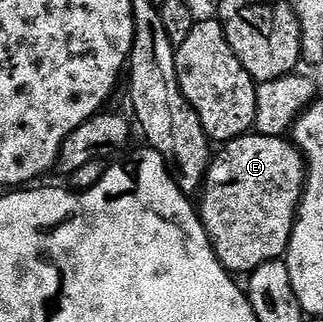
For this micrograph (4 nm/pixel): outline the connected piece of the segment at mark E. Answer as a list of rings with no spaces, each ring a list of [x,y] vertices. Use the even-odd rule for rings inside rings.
[[[258,133],[230,139],[228,143],[222,144],[220,151],[223,152],[220,155],[218,152],[212,158],[211,166],[207,169],[207,178],[203,180],[197,210],[219,264],[232,273],[250,273],[261,265],[286,256],[291,230],[295,224],[295,213],[303,197],[305,164],[294,142],[283,137],[263,136]]]

